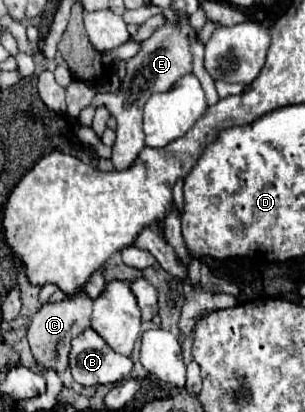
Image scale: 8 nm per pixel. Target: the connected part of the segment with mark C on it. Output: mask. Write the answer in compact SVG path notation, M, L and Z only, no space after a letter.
M86 292L66 296L60 302L46 302L34 314L32 324L28 328L28 342L30 342L30 348L32 348L36 362L40 364L40 370L44 370L44 368L64 370L68 366L70 342L74 336L78 336L86 328L90 328L90 314L92 314L92 298Z

